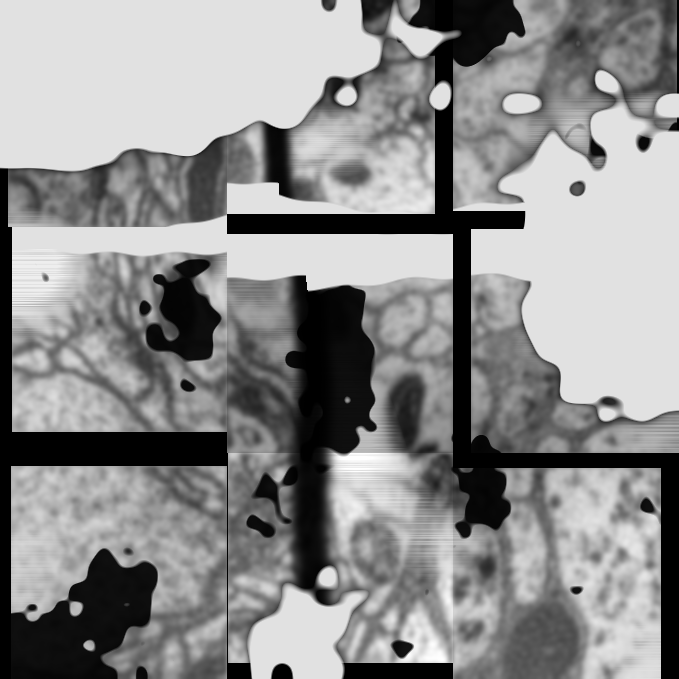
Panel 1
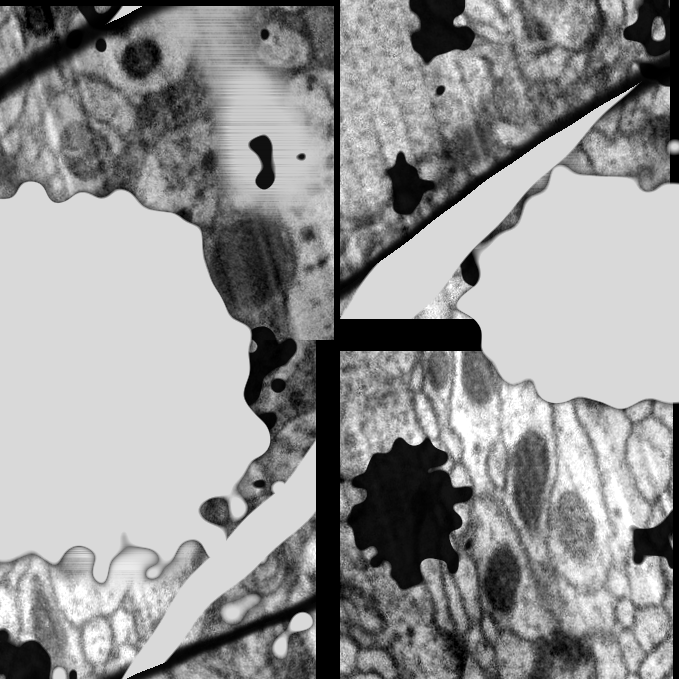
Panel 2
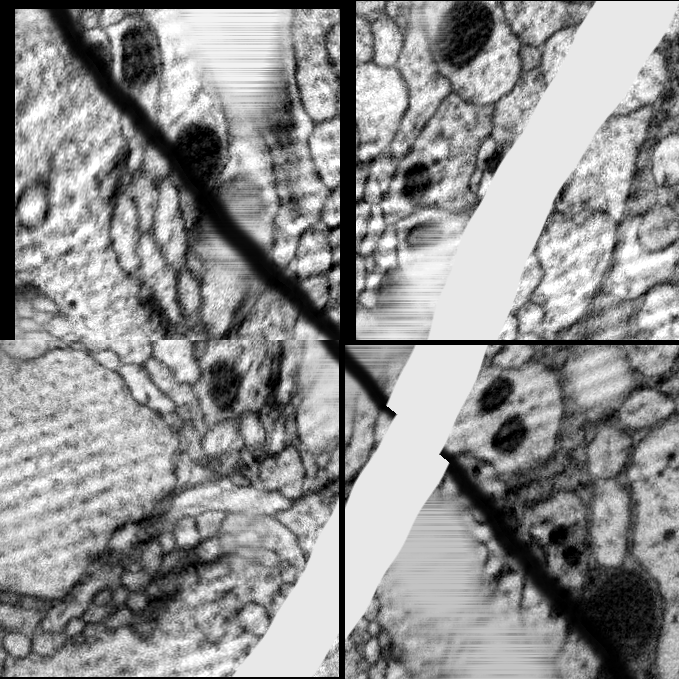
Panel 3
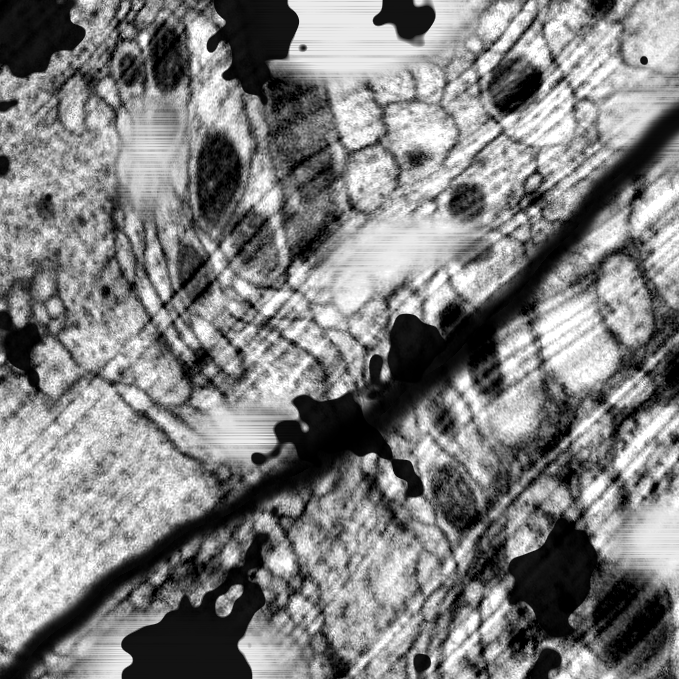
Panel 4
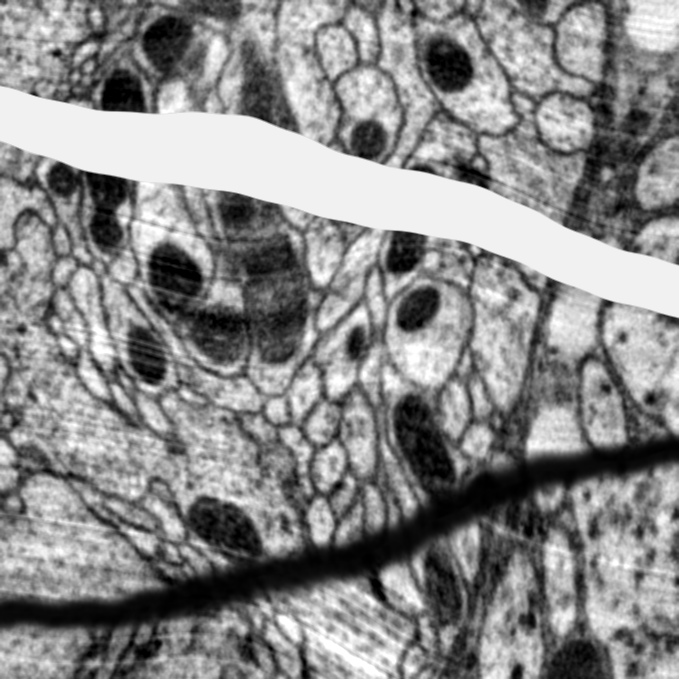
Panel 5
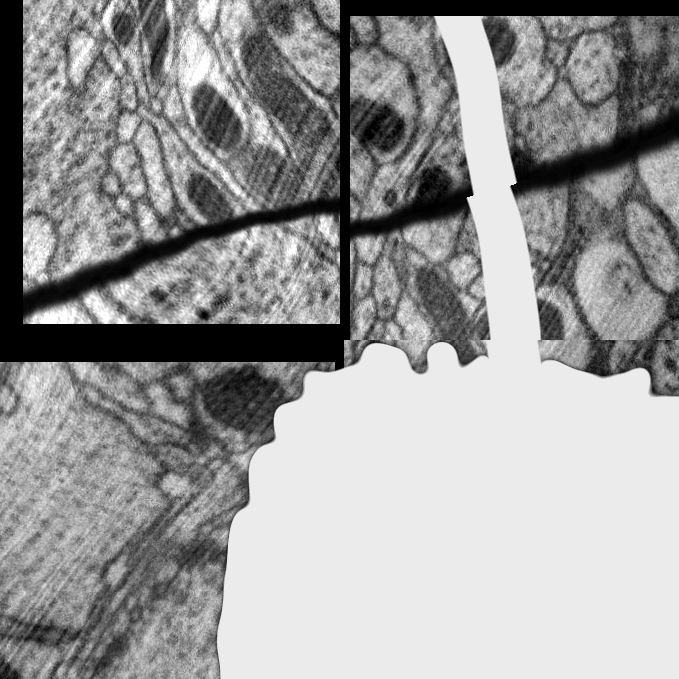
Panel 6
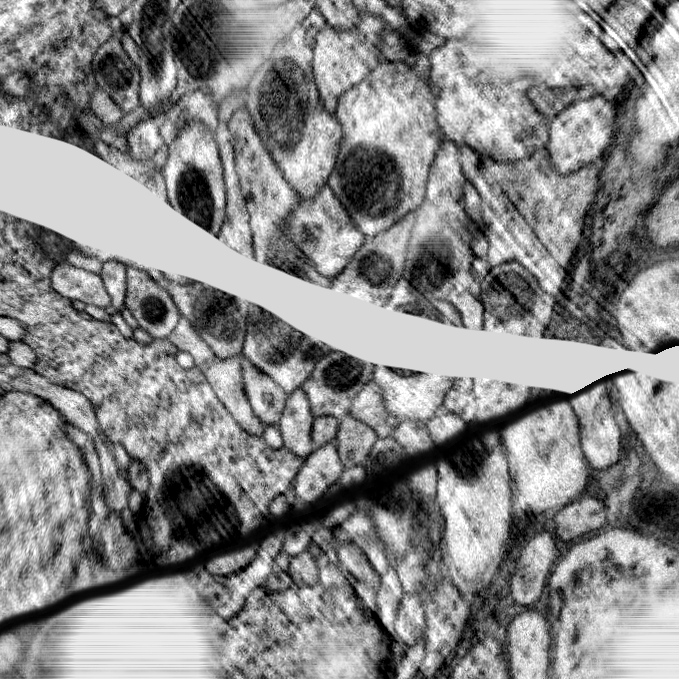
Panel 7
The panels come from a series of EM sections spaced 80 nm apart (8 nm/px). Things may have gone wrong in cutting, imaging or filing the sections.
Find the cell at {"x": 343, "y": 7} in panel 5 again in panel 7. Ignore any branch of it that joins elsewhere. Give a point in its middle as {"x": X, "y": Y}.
{"x": 283, "y": 97}

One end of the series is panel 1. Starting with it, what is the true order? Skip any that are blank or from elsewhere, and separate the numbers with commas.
1, 2, 3, 4, 5, 6, 7

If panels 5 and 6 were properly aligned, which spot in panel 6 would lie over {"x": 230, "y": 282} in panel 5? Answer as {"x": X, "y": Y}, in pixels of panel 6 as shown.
{"x": 267, "y": 128}

